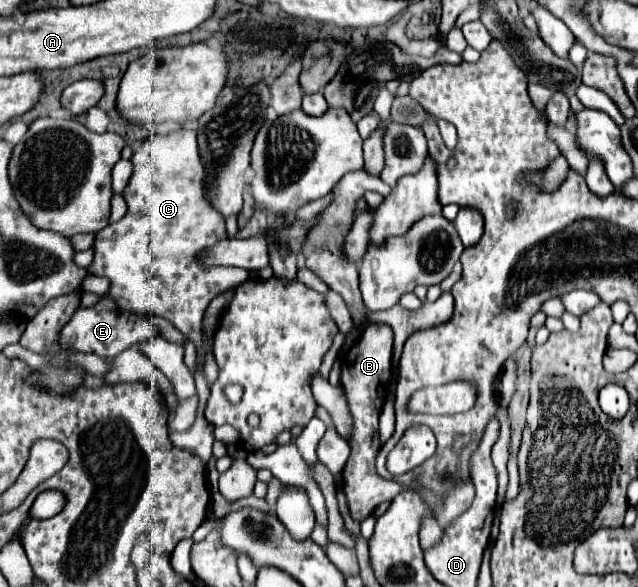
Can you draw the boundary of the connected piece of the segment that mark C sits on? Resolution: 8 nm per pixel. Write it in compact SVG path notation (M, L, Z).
M174 130L170 134L150 134L146 138L146 142L142 144L140 150L134 152L134 158L132 158L132 164L134 164L134 174L130 178L130 184L126 186L124 190L124 200L126 200L126 206L128 206L128 212L126 216L116 222L116 224L110 224L106 226L104 230L100 230L96 234L96 242L94 242L94 262L92 266L88 268L88 273L90 275L95 275L98 277L106 277L110 280L110 296L114 298L114 302L122 308L122 310L130 310L130 312L142 312L142 314L154 314L154 316L162 316L166 320L170 320L188 340L194 342L196 346L196 358L202 360L204 354L202 354L202 316L204 316L204 310L206 306L210 304L212 298L216 298L218 294L238 286L240 282L248 280L248 272L244 268L230 268L230 266L202 266L200 264L200 258L220 240L228 238L226 236L226 224L224 224L224 218L220 218L220 214L216 214L216 210L212 210L212 204L208 202L208 198L204 198L204 164L200 162L200 152L198 152L198 142L196 142L196 132L194 130Z

